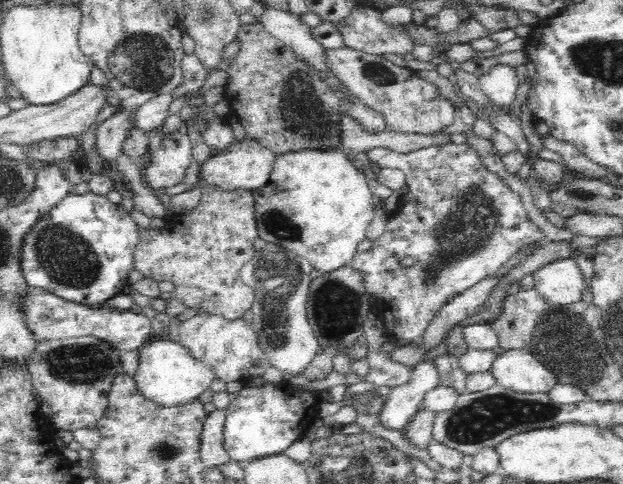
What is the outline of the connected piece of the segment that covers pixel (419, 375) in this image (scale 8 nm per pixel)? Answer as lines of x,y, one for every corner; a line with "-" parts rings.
436,360
421,361
413,367
410,381
390,389
380,422
384,427
403,431
419,413
424,397
441,385
440,370

